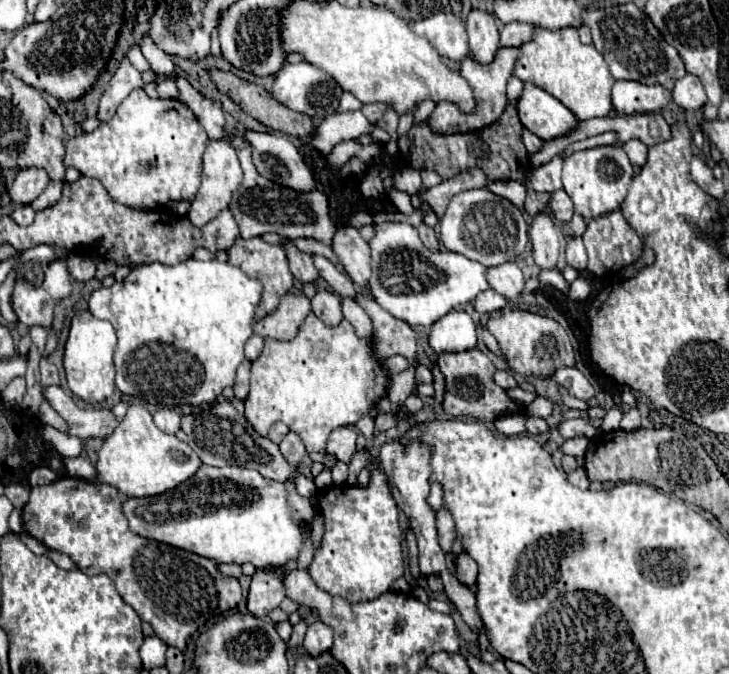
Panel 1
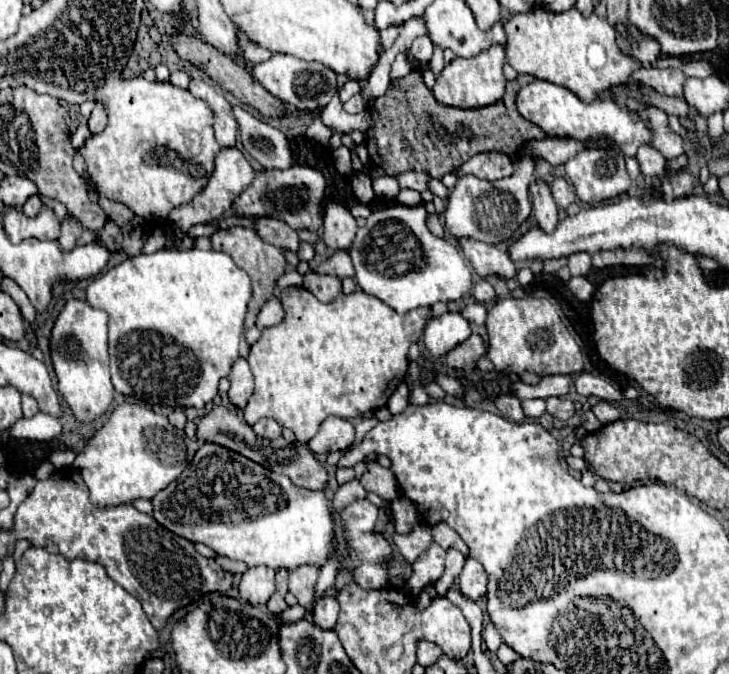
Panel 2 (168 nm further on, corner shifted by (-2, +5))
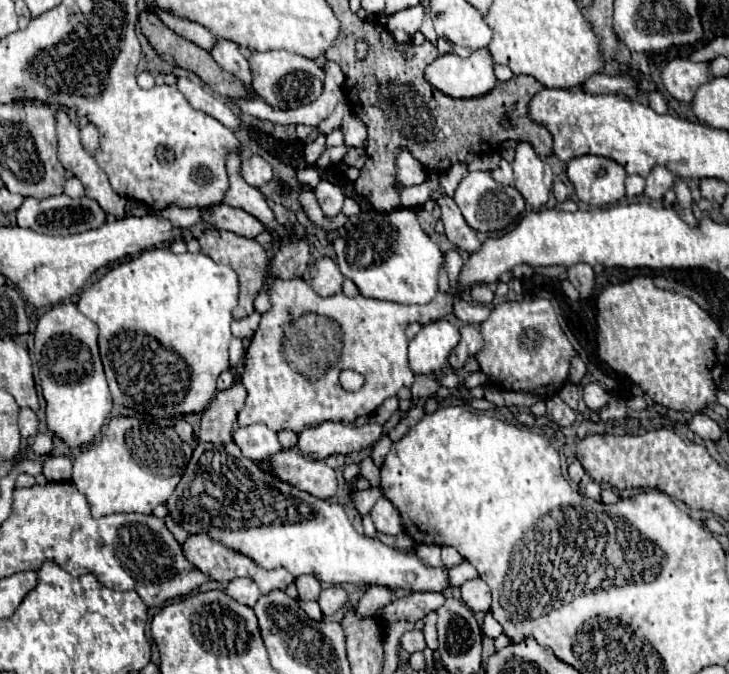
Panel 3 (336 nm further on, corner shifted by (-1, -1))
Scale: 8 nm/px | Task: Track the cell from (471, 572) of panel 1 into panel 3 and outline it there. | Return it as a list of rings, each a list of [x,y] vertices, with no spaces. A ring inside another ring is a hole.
[[[481,578],[465,582],[461,586],[461,598],[473,612],[487,612],[491,606],[491,590]]]

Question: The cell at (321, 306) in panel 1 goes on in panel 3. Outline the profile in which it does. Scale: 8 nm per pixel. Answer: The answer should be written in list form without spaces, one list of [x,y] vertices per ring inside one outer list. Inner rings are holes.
[[[321,258],[307,268],[303,280],[319,294],[319,296],[335,296],[341,292],[343,274],[339,266],[331,258]]]

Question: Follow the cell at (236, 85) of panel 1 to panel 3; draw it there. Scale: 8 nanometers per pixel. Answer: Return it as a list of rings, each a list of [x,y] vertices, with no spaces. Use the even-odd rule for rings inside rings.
[[[151,10],[139,14],[139,24],[141,24],[141,32],[147,36],[147,40],[151,42],[151,46],[155,48],[155,52],[163,60],[167,60],[173,66],[179,66],[179,68],[185,68],[185,70],[195,72],[213,92],[221,94],[223,98],[231,98],[231,100],[235,100],[235,98],[247,98],[247,88],[243,88],[243,82],[241,80],[235,80],[235,76],[231,76],[229,72],[221,70],[219,64],[211,58],[211,54],[207,50],[199,48],[197,44],[193,44],[193,42],[177,36],[173,30],[169,30]]]

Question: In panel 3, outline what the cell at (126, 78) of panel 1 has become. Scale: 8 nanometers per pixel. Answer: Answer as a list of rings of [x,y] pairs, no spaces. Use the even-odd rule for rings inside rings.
[[[93,124],[81,128],[81,144],[87,152],[95,152],[99,148],[99,130]]]

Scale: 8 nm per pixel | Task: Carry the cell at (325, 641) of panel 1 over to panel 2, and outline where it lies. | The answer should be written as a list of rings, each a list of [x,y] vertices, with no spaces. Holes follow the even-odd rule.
[[[322,596],[314,606],[314,622],[320,628],[334,628],[338,618],[338,600],[336,596]]]

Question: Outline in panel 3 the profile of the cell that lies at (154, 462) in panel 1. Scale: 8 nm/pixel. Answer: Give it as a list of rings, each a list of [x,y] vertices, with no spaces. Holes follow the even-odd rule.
[[[117,416],[109,420],[103,438],[91,448],[83,448],[73,460],[73,484],[87,496],[95,518],[117,512],[151,514],[179,484],[191,452],[193,446],[183,442],[173,428],[137,426],[137,418]]]

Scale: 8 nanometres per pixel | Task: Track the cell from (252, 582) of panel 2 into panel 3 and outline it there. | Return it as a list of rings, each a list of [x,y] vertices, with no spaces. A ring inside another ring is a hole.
[[[235,578],[229,582],[227,586],[227,594],[231,598],[235,598],[239,604],[245,604],[245,606],[255,606],[255,602],[259,600],[261,592],[259,592],[259,586],[251,580],[251,578]]]

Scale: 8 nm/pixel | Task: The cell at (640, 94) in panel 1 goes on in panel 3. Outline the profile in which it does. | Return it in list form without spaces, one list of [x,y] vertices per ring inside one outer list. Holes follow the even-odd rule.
[[[683,58],[671,60],[665,70],[661,72],[661,80],[667,88],[667,92],[679,100],[679,102],[691,102],[695,96],[695,90],[705,84],[711,78],[709,64],[705,62],[689,62]]]

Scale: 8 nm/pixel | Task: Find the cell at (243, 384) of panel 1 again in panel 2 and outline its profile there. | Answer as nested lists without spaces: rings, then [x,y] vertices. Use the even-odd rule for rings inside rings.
[[[238,358],[232,364],[232,370],[228,374],[230,380],[230,390],[228,390],[228,400],[232,406],[236,406],[238,410],[242,410],[248,402],[248,398],[252,396],[254,390],[254,378],[250,372],[250,366],[244,358]]]

